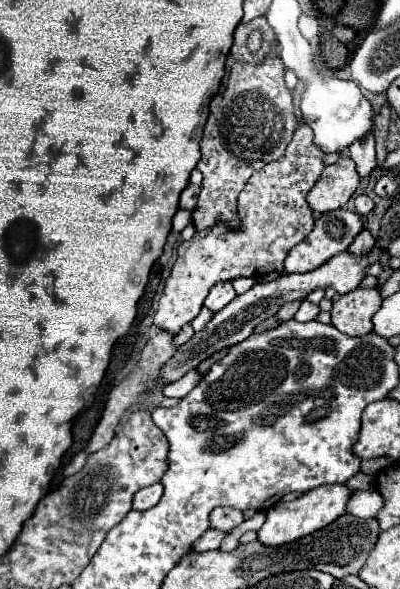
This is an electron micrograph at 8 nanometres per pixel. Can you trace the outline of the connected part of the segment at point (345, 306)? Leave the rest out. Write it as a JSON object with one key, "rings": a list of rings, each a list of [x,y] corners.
{"rings":[[[354,289],[334,299],[332,325],[350,337],[362,337],[372,331],[372,317],[380,309],[378,289]]]}

